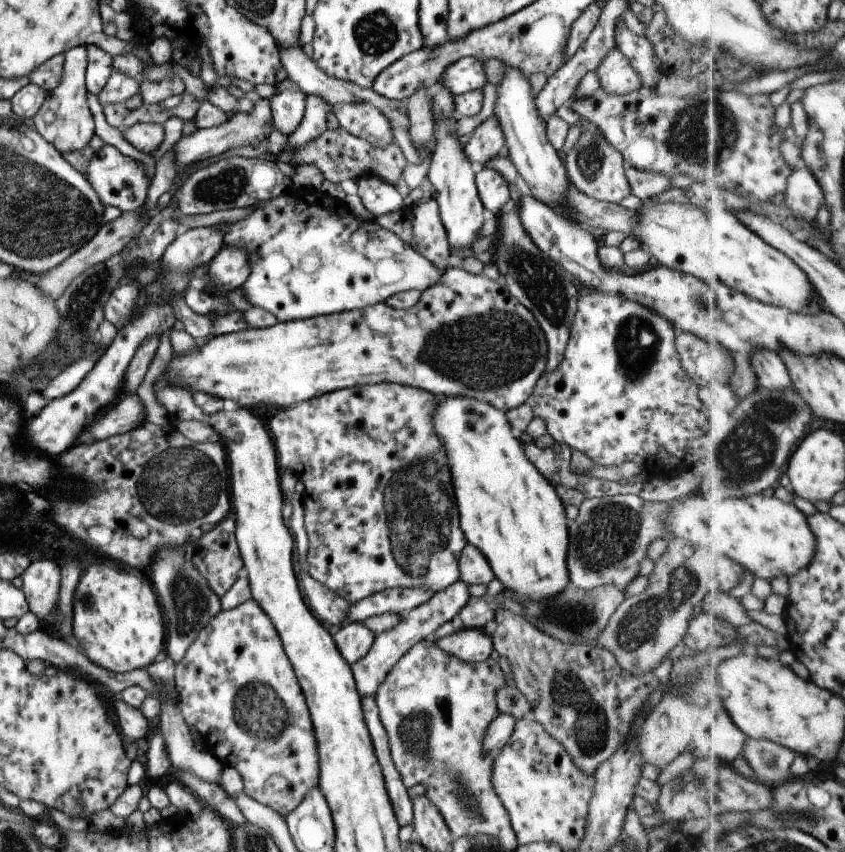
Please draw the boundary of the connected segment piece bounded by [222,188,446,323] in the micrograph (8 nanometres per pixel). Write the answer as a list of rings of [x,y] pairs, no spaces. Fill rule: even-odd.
[[[295,189],[291,194],[257,202],[253,207],[254,212],[244,220],[226,223],[222,228],[224,247],[236,246],[248,252],[252,270],[242,286],[244,293],[254,307],[275,314],[278,323],[374,306],[402,291],[424,292],[436,286],[446,272],[375,220],[364,221],[354,215],[344,201],[330,197],[322,189]]]

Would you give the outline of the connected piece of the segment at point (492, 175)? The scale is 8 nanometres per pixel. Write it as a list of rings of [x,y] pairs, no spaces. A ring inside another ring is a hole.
[[[488,167],[477,168],[475,182],[486,212],[500,216],[504,204],[511,200],[509,182],[498,171]]]

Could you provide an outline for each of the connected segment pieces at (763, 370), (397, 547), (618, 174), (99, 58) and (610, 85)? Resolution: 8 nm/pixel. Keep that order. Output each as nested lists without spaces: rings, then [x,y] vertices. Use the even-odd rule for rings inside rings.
[[[760,348],[754,352],[752,362],[760,376],[761,385],[772,390],[790,390],[795,387],[788,365],[779,352]]]
[[[394,383],[362,385],[321,394],[319,397],[300,402],[293,407],[278,410],[278,414],[270,420],[270,428],[268,428],[268,422],[266,423],[267,430],[274,441],[280,470],[290,469],[293,475],[302,480],[302,484],[305,485],[301,500],[304,509],[304,526],[309,540],[308,572],[314,580],[326,586],[336,596],[347,600],[350,605],[381,590],[394,587],[424,588],[424,590],[437,593],[460,580],[460,555],[468,542],[460,528],[459,512],[456,510],[456,502],[452,494],[452,486],[450,486],[450,474],[448,474],[444,450],[432,428],[434,402],[436,398],[432,394],[428,394],[426,390],[410,388],[410,386]]]
[[[584,132],[574,147],[563,156],[569,182],[578,192],[596,198],[596,200],[618,204],[622,198],[631,193],[631,186],[626,178],[627,167],[622,154],[604,138],[604,135]]]
[[[89,44],[86,46],[86,56],[88,57],[85,72],[87,92],[98,95],[115,71],[114,66],[112,66],[112,55],[94,44]]]
[[[616,47],[606,54],[596,72],[606,94],[625,95],[642,88],[640,74]]]

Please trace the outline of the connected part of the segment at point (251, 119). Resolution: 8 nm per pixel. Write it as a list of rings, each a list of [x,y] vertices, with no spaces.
[[[266,98],[257,99],[252,112],[234,111],[230,120],[220,126],[198,129],[191,136],[182,137],[174,147],[174,162],[177,168],[186,168],[192,162],[202,162],[209,158],[219,156],[230,149],[252,146],[256,147],[263,141],[268,140],[272,133],[272,114],[270,100]]]

